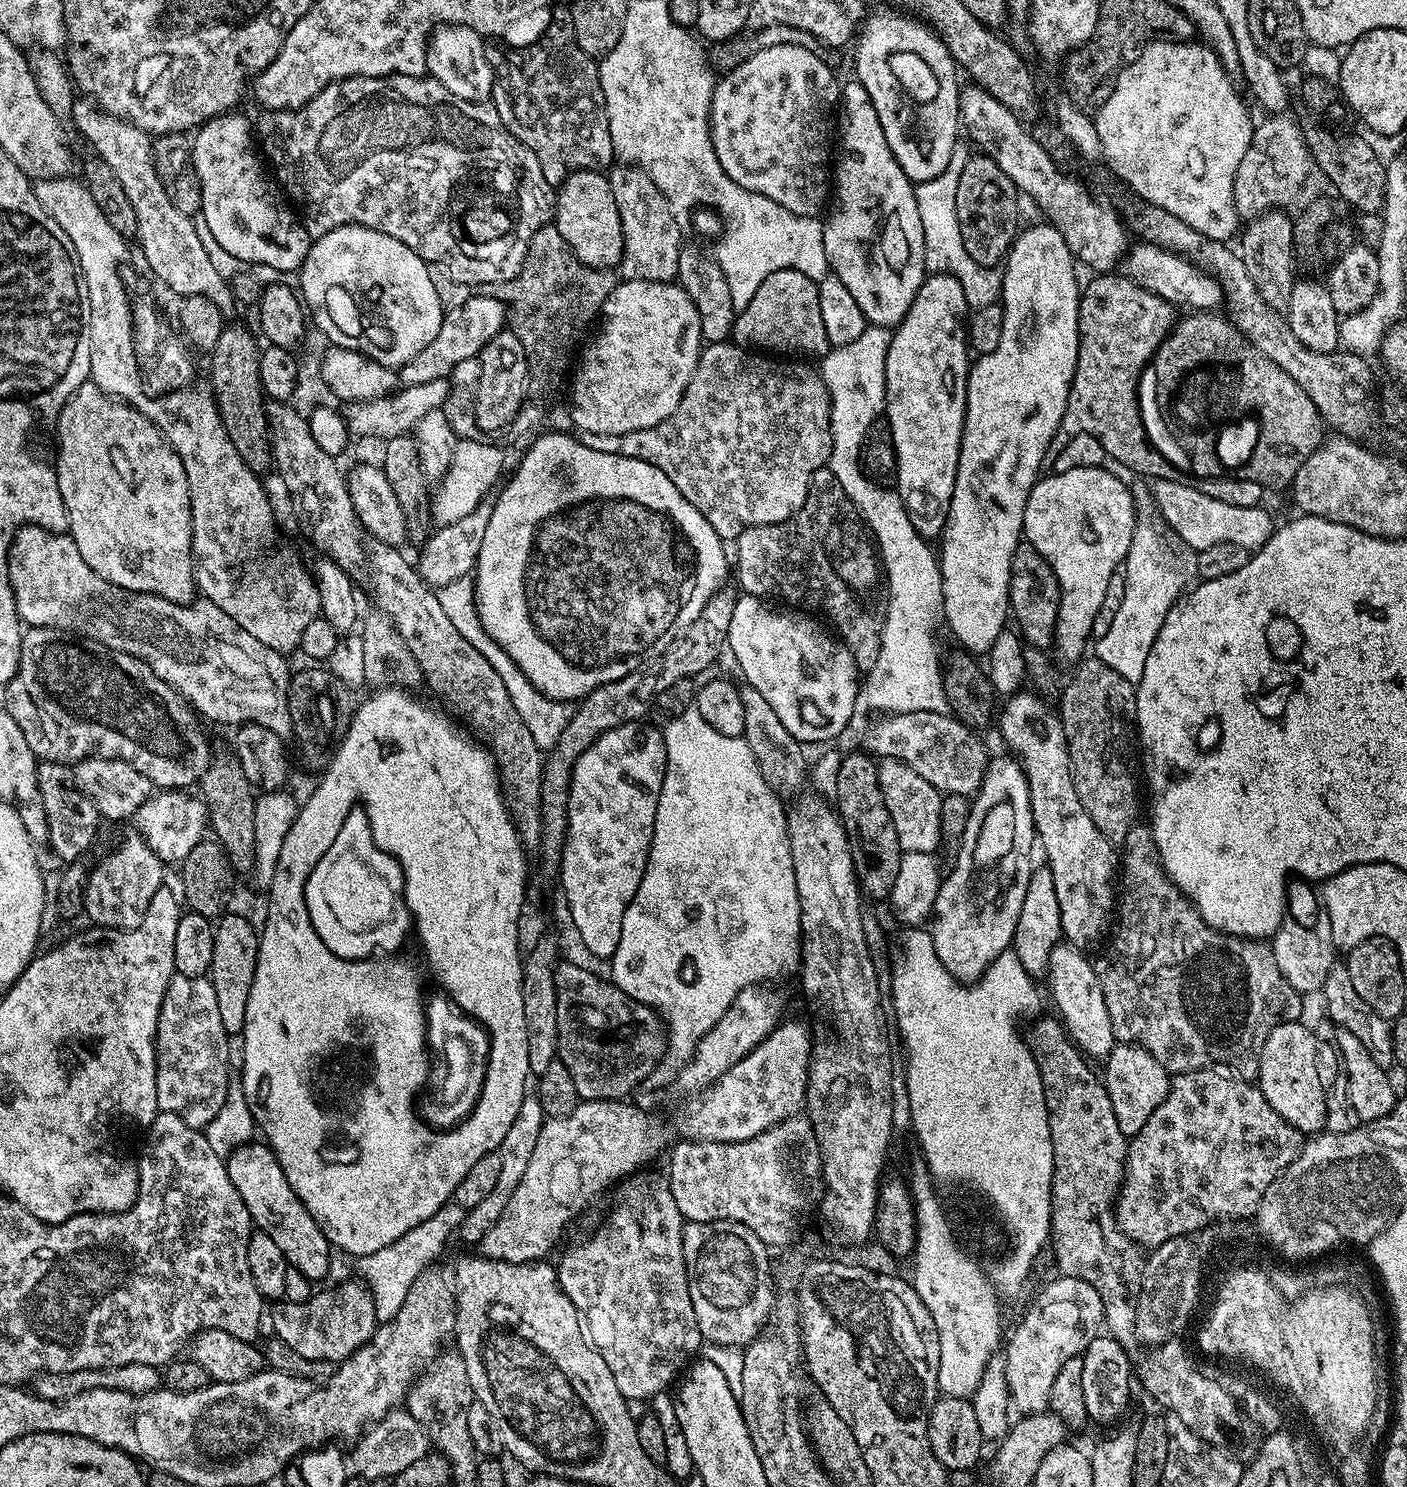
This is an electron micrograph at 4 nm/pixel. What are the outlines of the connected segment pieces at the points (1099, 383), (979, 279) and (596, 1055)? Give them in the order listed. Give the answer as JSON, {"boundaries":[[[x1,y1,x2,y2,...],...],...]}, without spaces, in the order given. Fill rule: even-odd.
{"boundaries":[[[1096,274,1091,278,1093,280,1089,284,1085,283,1080,293,1080,321,1078,322,1080,345,1066,410,1062,414,1060,429,1054,434,1054,438,1046,450,1044,463,1050,466,1054,462,1054,458,1058,458,1058,454,1062,454,1066,442,1070,442,1070,438,1074,438,1074,434,1090,434,1102,442,1105,457,1109,461,1117,460,1122,467,1136,472,1132,474,1137,477,1155,478,1156,480,1177,479,1177,467,1152,447,1144,432,1137,396,1140,375,1143,374,1144,368,1149,365,1149,361,1159,350,1161,342,1172,331,1173,305,1158,298,1158,294,1150,294,1150,290,1142,290,1142,286,1138,286,1123,274]],[[958,142,954,146,954,154,950,154,950,163,946,165,946,170,942,170,942,174,938,174,938,178,930,178,930,182,915,185,915,189,916,201,918,202,918,218,922,218,925,269,932,274,945,272,954,278,958,278,958,282,962,282,962,291,966,293,966,302,969,309,975,310,999,301,1002,276,996,268,978,266,978,262,974,262,974,258,970,258,970,254,966,254,966,246,962,246,962,230,958,222,958,178,962,174,962,166,966,166,969,155,969,149,964,149,964,144]],[[557,963,554,974,558,1006,558,1046,556,1055,570,1070,581,1101,624,1100,665,1059,668,1051,668,1030,656,1009,625,994,611,979,595,976,580,964]]]}

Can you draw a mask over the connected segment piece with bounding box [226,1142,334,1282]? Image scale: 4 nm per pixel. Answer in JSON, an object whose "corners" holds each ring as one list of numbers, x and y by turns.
{"corners":[[264,1142,243,1144,229,1154,226,1163,230,1182,234,1182,234,1190,238,1190,242,1202,246,1202,253,1225,259,1231,270,1234,271,1240,282,1250,289,1268,298,1270,308,1280,319,1282,332,1264,333,1249,318,1222,310,1218,310,1210,306,1210,298,1194,290,1190,290,1182,286,1182,286,1174,271,1148]]}

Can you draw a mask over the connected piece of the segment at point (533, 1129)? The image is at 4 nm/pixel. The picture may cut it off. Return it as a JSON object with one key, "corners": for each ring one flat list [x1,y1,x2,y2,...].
{"corners":[[525,1095,522,1106,518,1106,518,1115,515,1116,514,1123,510,1125,510,1130,506,1130,506,1138,502,1138,498,1149,502,1158,502,1171,498,1177,498,1183,486,1199,478,1202,478,1206,465,1211,464,1221,460,1223,458,1236,461,1236,466,1243,472,1244,472,1246,479,1245,480,1240,486,1238,486,1234,490,1234,494,1222,498,1222,498,1218,502,1218,502,1210,506,1210,506,1202,510,1202,510,1194,514,1194,514,1190,518,1190,518,1182,522,1182,522,1174,526,1174,530,1154,534,1154,534,1146,538,1142,538,1134,542,1134,545,1119,539,1095]]}

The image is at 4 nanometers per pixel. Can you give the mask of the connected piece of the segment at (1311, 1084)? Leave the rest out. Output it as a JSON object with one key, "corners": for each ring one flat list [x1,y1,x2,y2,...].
{"corners":[[1286,1020,1274,1026,1266,1038,1260,1051,1260,1074,1258,1077,1260,1093,1270,1102,1270,1106,1290,1126,1294,1126,1301,1134,1319,1134,1325,1131,1326,1091,1325,1081,1320,1081,1320,1064,1316,1061,1316,1036,1300,1020]]}

